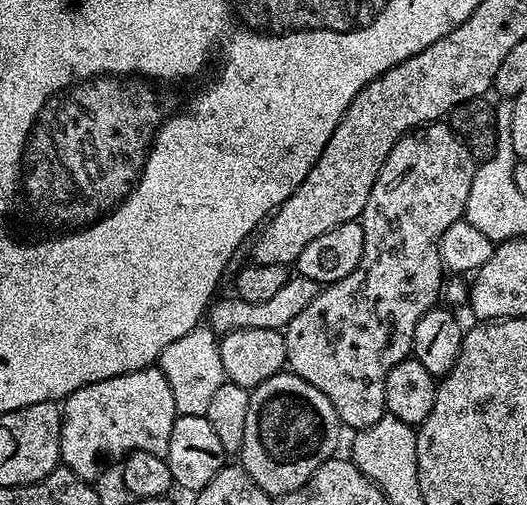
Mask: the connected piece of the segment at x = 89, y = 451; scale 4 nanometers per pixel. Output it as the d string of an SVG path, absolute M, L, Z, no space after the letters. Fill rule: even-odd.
M158 366L142 367L140 371L134 371L128 375L118 375L117 377L109 377L105 381L97 381L90 383L84 387L78 387L76 391L62 400L61 414L61 437L59 438L59 457L62 466L67 467L73 473L77 473L77 477L81 477L85 482L94 484L95 478L103 471L103 458L106 455L119 455L118 457L126 457L133 451L144 451L145 453L153 453L154 455L166 456L169 449L169 433L173 433L173 425L177 418L177 412L173 405L173 389L169 389L169 381L165 381L165 373L159 371Z

